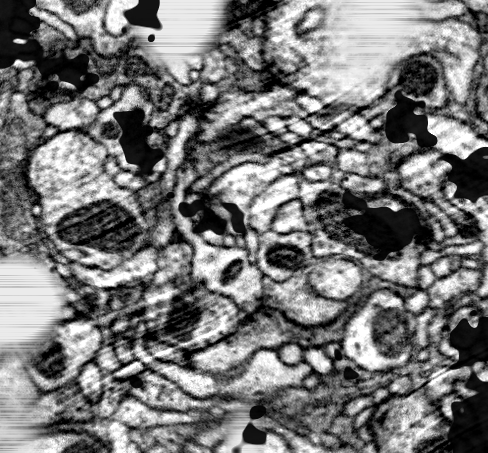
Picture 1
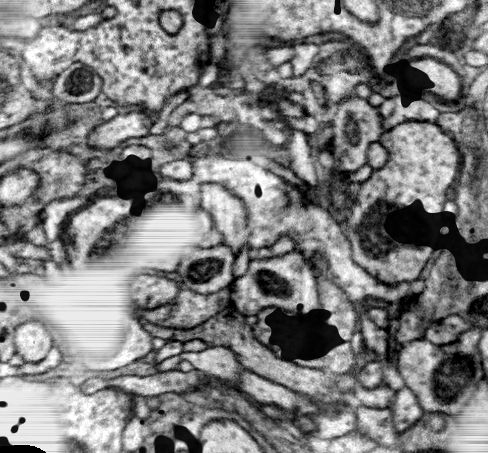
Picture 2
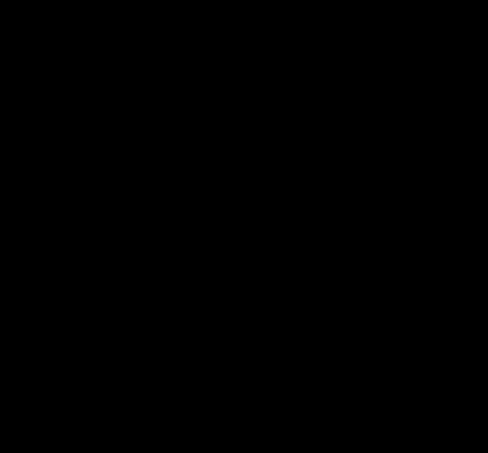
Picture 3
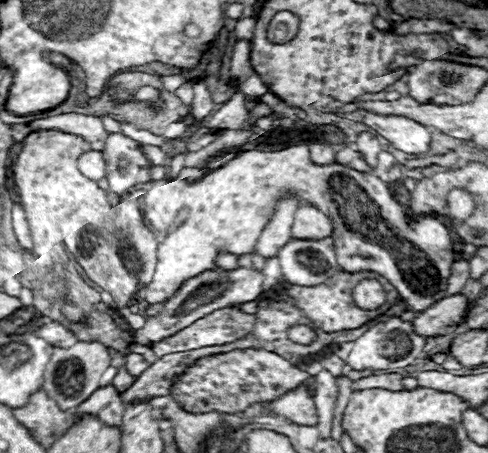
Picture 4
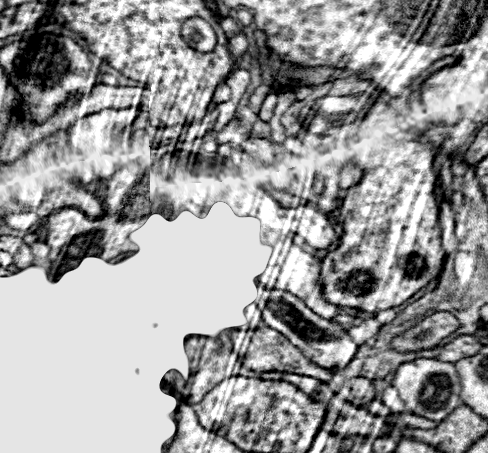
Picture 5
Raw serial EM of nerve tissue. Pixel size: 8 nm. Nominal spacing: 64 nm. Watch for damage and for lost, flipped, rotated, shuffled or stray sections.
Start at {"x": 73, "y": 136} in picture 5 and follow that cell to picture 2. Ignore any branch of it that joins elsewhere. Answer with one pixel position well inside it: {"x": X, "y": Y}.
{"x": 105, "y": 137}

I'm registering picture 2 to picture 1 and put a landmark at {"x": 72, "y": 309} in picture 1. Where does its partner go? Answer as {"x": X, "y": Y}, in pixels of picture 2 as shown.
{"x": 421, "y": 328}

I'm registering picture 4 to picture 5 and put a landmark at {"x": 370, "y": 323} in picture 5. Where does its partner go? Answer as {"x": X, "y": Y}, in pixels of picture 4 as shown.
{"x": 125, "y": 309}

